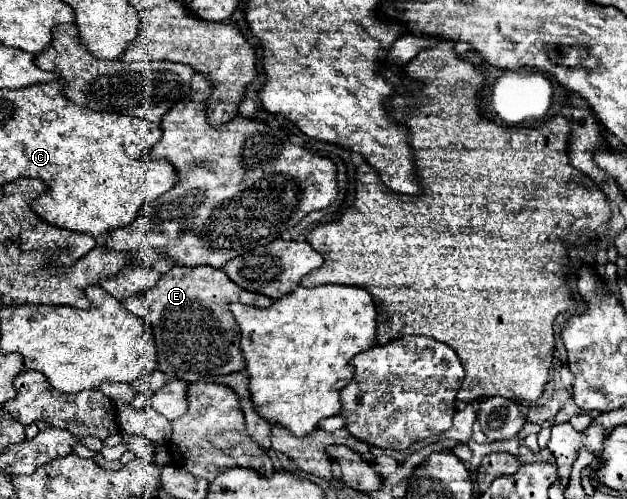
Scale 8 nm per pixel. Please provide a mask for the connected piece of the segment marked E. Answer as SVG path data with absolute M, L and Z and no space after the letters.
M172 266L154 290L150 288L142 298L128 298L124 306L144 318L146 334L158 350L158 370L170 378L198 382L202 376L222 376L246 368L240 350L240 330L228 308L232 302L270 306L274 300L242 290L226 278L222 268Z

